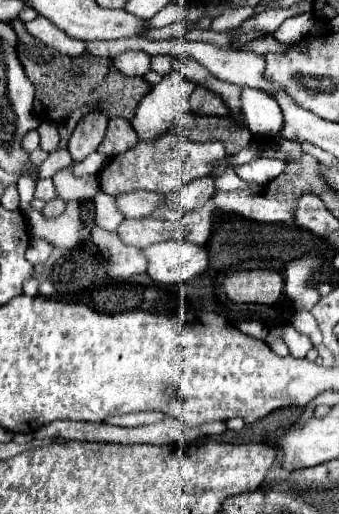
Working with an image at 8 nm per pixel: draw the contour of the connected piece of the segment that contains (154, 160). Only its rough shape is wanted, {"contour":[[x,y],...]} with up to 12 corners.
{"contour":[[140,141],[100,173],[108,195],[176,191],[226,157],[220,141]]}

